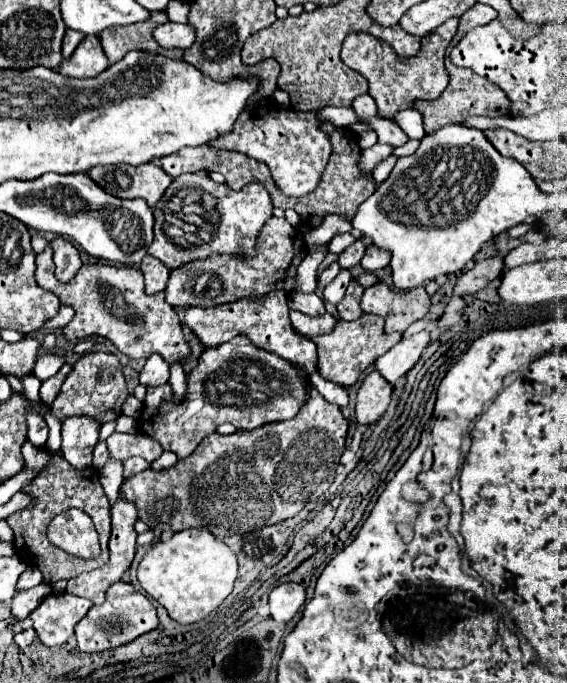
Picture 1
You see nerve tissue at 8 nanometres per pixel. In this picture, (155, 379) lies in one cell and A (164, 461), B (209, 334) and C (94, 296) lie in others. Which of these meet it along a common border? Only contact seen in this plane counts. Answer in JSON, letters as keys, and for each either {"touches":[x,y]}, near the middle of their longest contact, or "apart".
{"A":"apart","B":"apart","C":{"touches":[161,357]}}

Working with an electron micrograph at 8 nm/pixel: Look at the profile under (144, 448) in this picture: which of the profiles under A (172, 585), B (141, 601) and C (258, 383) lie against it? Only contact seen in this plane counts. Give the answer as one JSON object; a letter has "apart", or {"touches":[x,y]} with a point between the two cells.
{"A":"apart","B":"apart","C":{"touches":[152,438]}}

